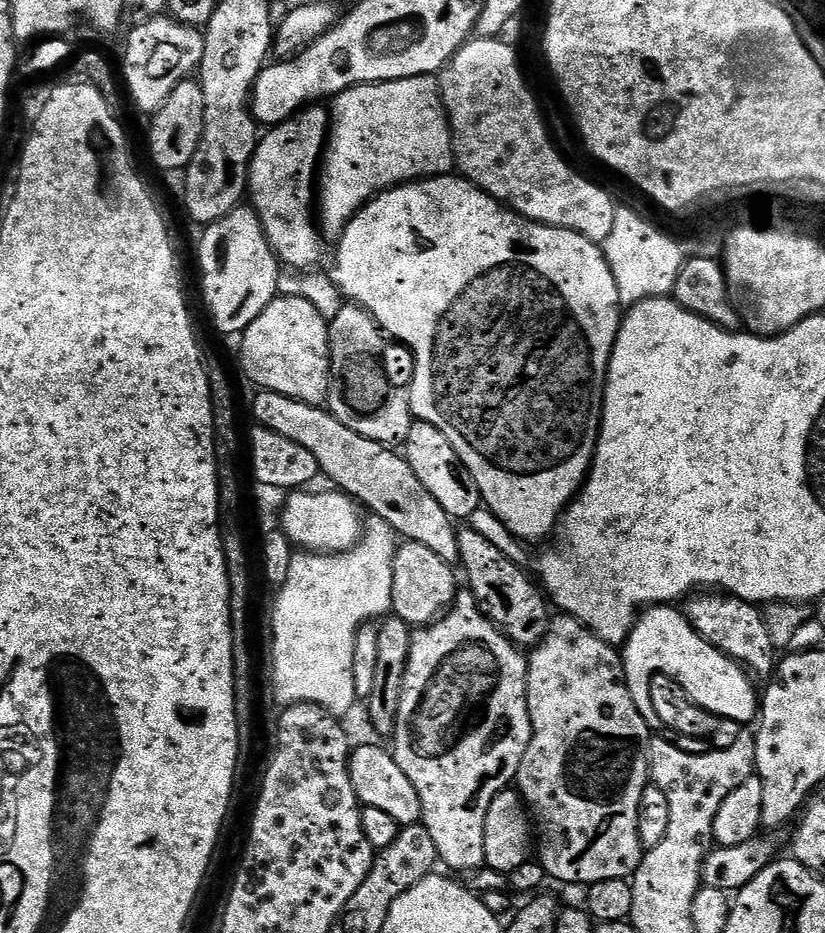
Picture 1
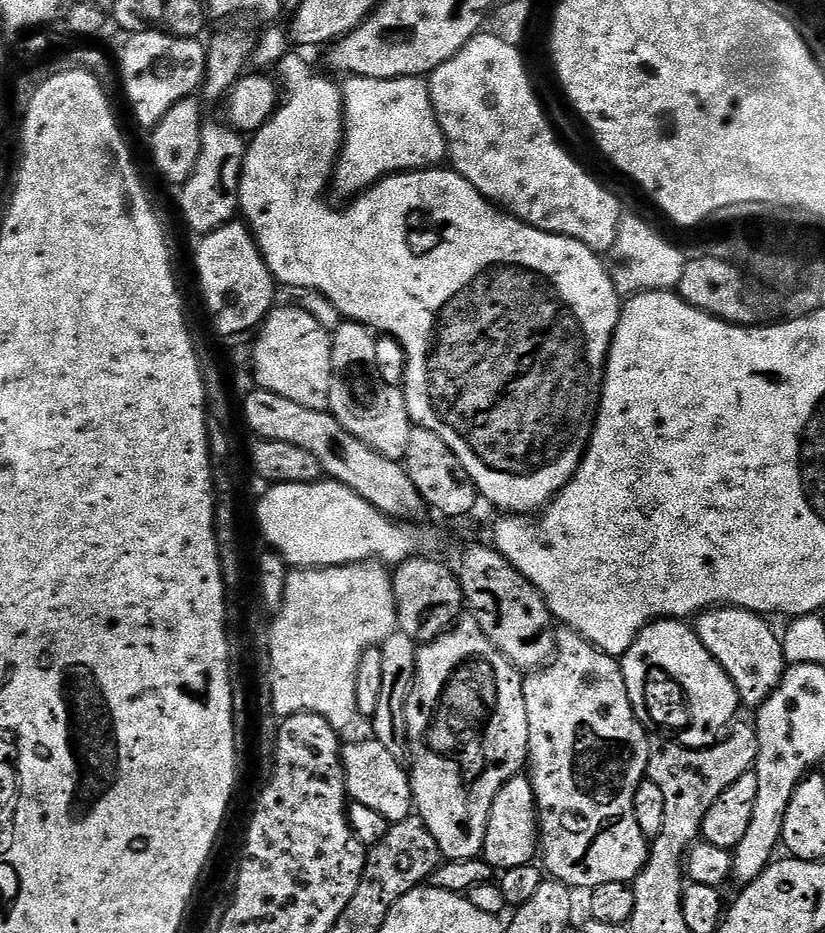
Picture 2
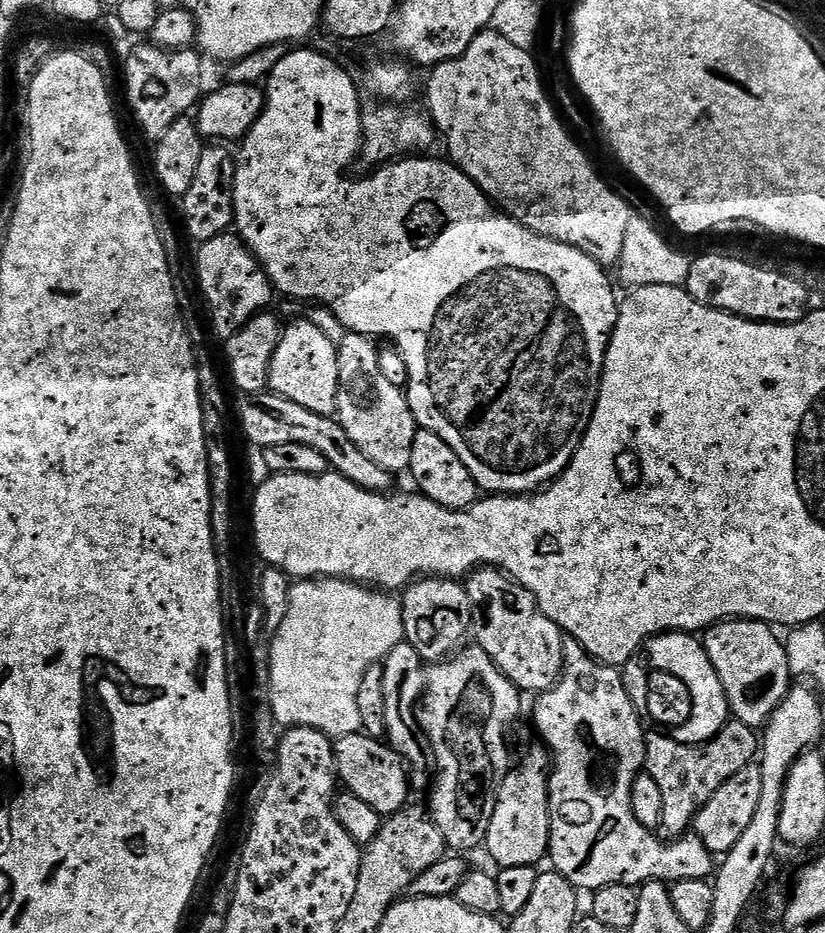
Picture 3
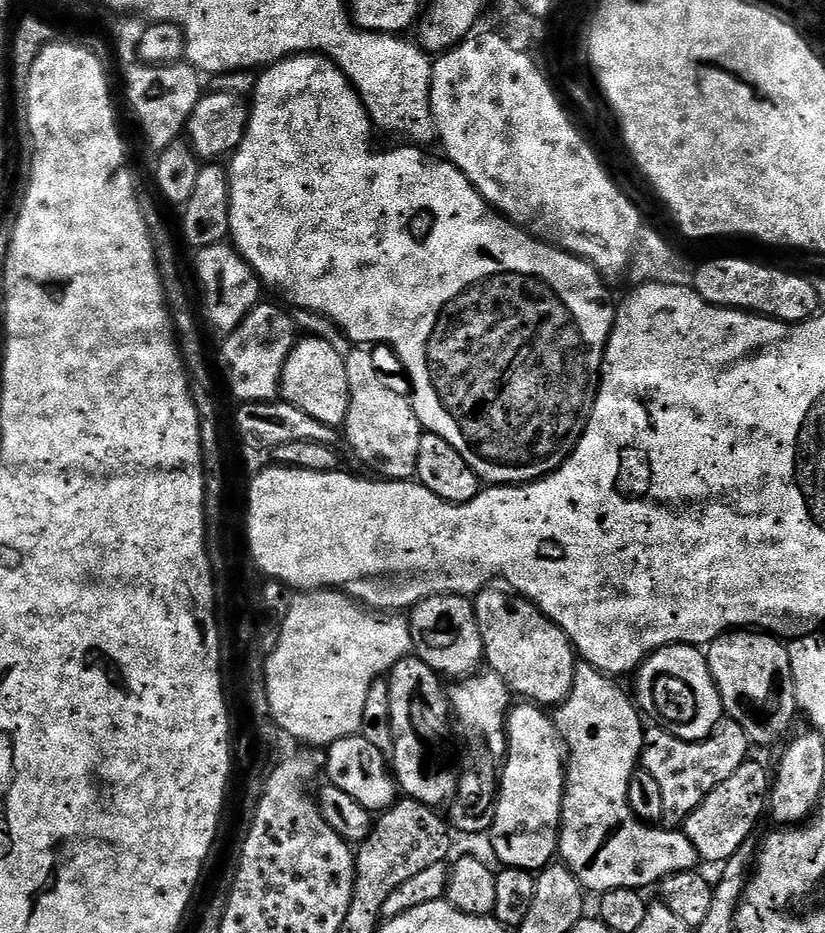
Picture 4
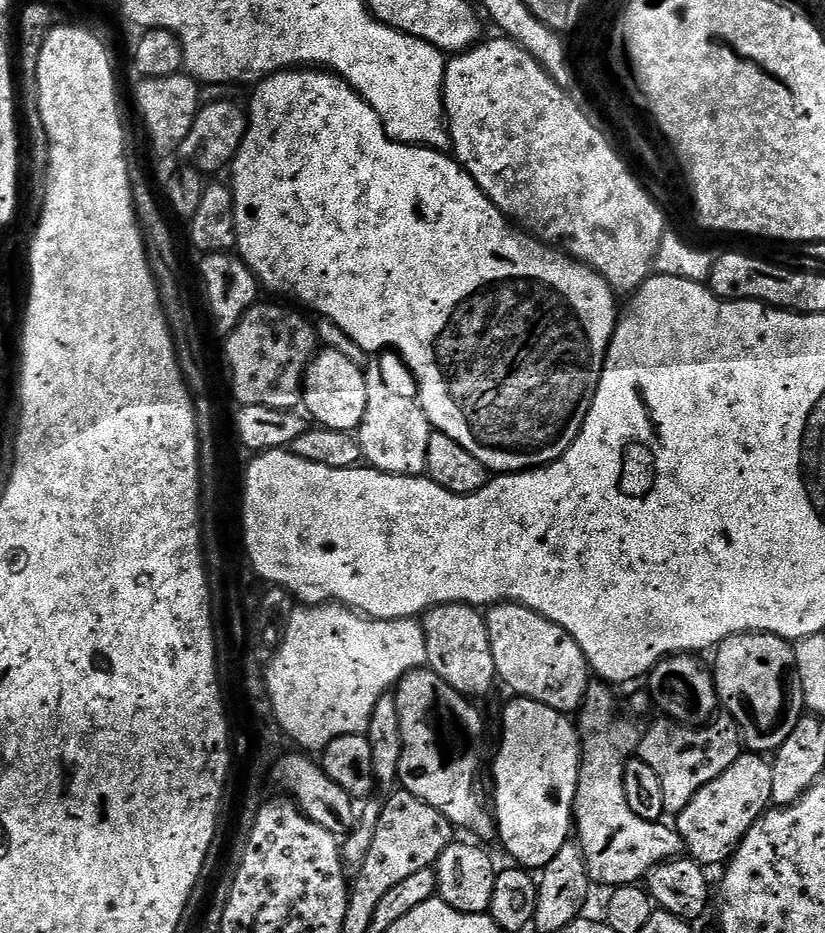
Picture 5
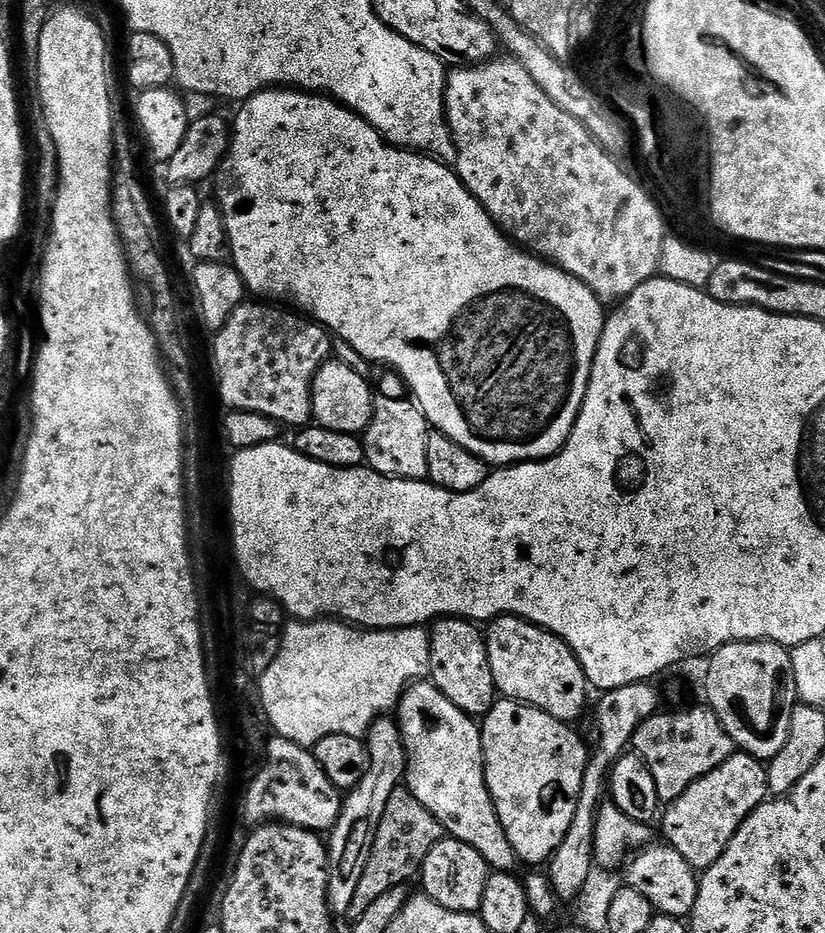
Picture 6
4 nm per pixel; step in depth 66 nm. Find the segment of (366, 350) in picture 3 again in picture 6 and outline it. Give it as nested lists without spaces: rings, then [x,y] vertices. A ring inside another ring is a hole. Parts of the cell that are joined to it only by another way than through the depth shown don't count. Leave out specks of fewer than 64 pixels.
[[[384,396],[375,401],[370,426],[362,433],[364,458],[367,467],[383,476],[428,480],[426,442],[430,425],[420,405],[408,400],[391,400],[390,397]]]

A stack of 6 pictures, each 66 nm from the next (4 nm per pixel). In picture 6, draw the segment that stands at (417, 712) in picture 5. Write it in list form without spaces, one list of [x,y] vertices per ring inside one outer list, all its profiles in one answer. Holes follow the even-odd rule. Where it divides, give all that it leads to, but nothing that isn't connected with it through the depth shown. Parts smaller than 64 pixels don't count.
[[[431,682],[408,685],[398,705],[398,719],[408,759],[403,783],[410,794],[414,794],[414,798],[418,798],[418,802],[422,802],[422,806],[426,806],[426,810],[430,810],[430,814],[438,818],[451,839],[466,842],[466,846],[474,846],[474,850],[478,850],[478,854],[482,854],[482,858],[488,863],[489,869],[512,872],[518,861],[514,846],[510,846],[510,838],[506,838],[506,830],[502,830],[502,822],[486,786],[481,725],[473,717],[458,710],[458,706],[454,706],[454,702],[450,702],[450,698],[446,698],[446,694],[442,694],[442,690],[438,690]]]

